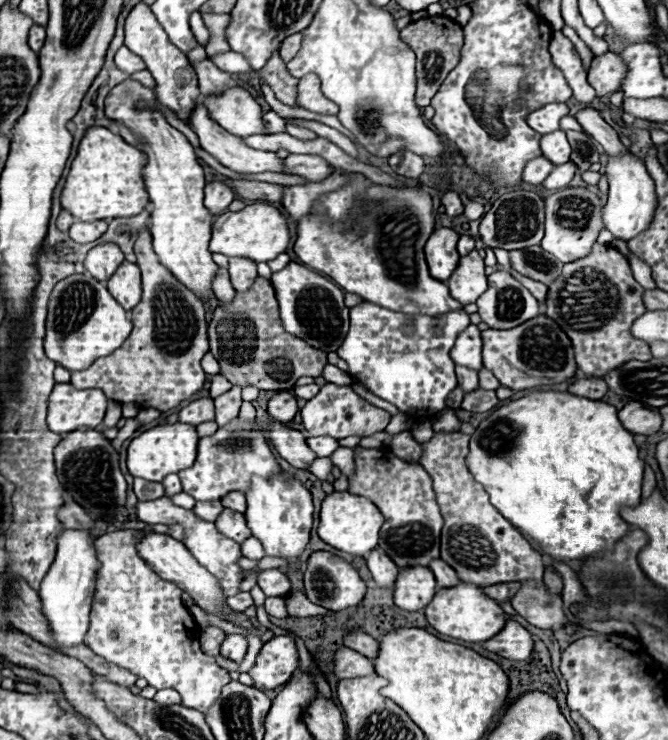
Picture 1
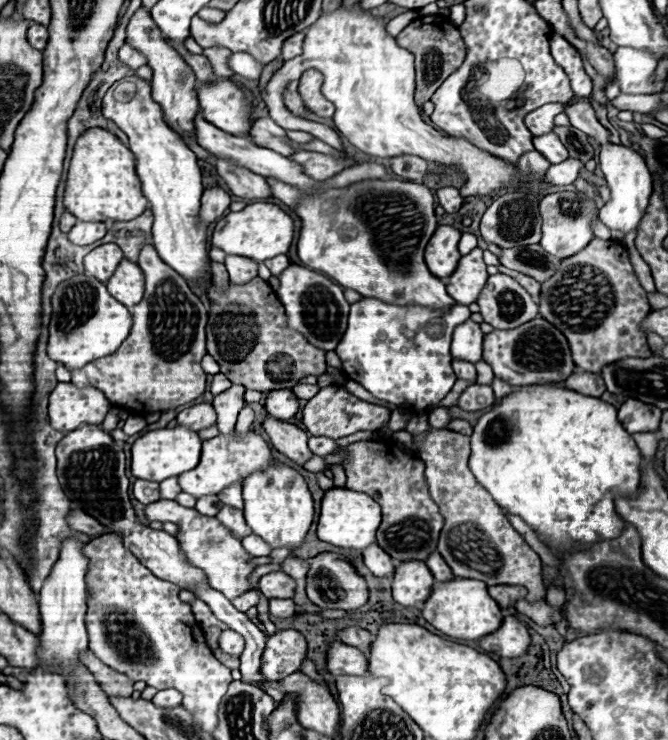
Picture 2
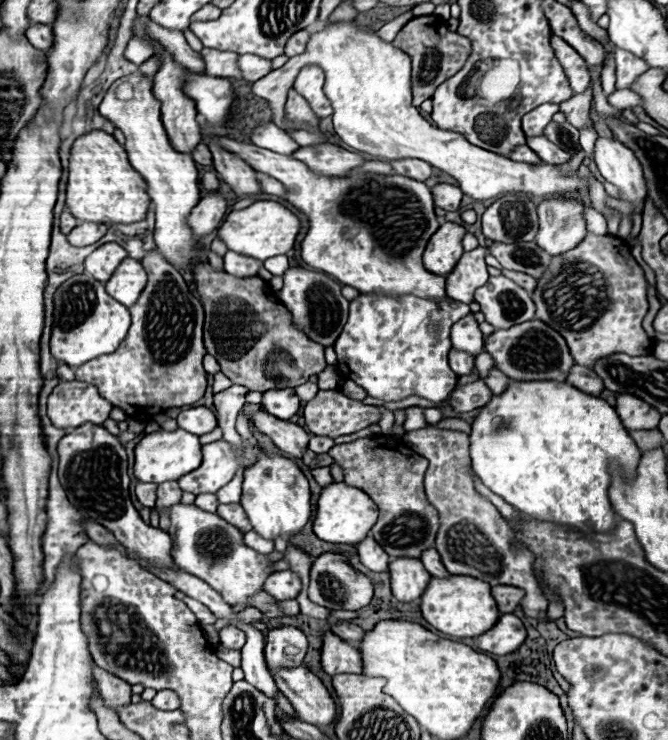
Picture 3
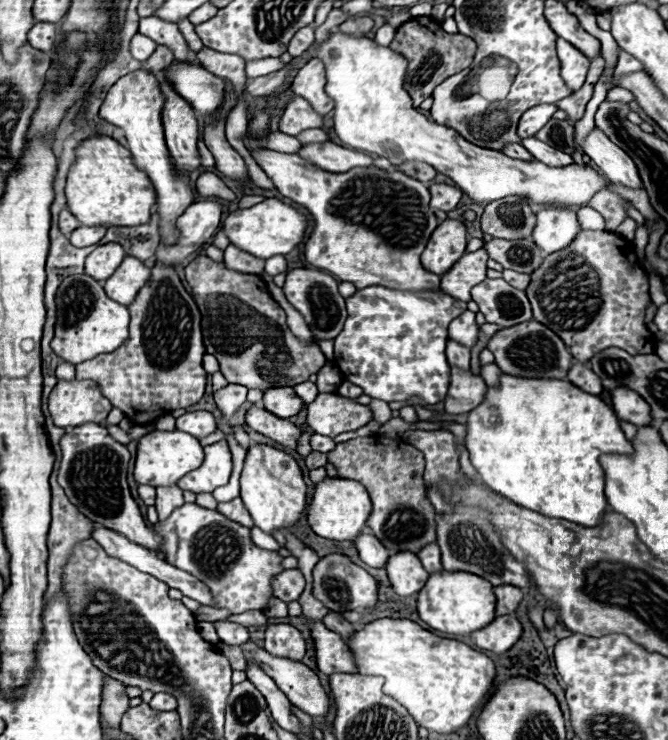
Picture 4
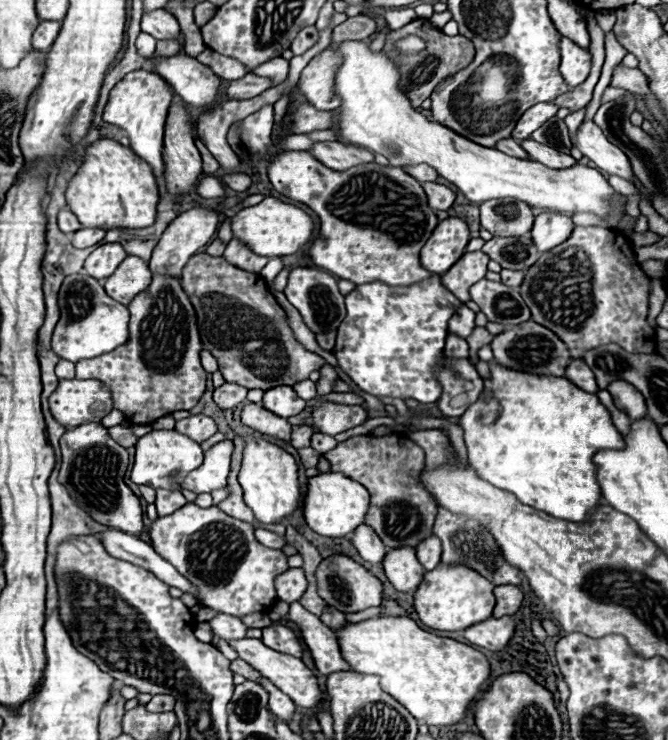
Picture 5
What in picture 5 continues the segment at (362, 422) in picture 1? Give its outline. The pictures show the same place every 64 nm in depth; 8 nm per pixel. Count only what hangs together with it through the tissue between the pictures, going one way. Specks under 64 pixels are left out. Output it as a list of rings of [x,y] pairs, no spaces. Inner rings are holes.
[[[322,402],[312,408],[312,426],[322,434],[340,434],[348,428],[360,426],[366,420],[366,410],[360,406],[346,406],[334,402]]]

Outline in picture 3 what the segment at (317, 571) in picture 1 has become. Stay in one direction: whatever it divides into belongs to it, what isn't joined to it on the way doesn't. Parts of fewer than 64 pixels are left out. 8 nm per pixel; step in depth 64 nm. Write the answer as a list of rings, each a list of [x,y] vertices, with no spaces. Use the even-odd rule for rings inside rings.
[[[326,552],[326,554],[318,556],[312,564],[308,596],[312,602],[316,602],[328,610],[360,610],[372,602],[374,584],[366,574],[352,568],[340,554]]]

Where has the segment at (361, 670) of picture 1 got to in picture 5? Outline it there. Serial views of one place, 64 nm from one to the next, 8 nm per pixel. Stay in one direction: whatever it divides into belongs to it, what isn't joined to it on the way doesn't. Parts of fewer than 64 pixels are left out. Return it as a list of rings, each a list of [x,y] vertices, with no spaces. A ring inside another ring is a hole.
[[[292,602],[288,618],[300,628],[300,636],[306,642],[320,674],[328,676],[332,672],[350,670],[348,662],[340,654],[334,630],[324,626],[318,616],[314,616],[306,608],[302,608],[300,602]]]

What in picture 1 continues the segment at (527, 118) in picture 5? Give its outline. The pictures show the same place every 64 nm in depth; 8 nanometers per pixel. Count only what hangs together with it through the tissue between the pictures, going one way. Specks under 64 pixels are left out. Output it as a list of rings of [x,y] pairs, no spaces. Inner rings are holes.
[[[552,102],[546,104],[534,112],[528,114],[528,126],[532,126],[532,130],[536,130],[538,134],[548,134],[552,130],[558,130],[558,122],[562,116],[568,114],[568,106],[562,102]]]

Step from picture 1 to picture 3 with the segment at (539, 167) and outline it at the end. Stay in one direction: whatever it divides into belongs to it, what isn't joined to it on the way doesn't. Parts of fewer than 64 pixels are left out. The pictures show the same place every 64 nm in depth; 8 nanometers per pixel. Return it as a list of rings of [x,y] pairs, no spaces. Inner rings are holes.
[[[520,146],[518,150],[512,150],[512,154],[510,154],[510,158],[512,160],[516,160],[516,162],[528,162],[528,164],[540,164],[540,158],[528,148],[528,146]]]

